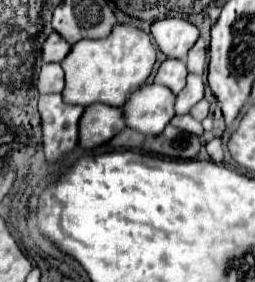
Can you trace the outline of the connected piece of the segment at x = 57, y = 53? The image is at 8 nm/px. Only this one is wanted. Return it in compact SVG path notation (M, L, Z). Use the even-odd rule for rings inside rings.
M52 32L42 46L42 60L44 62L62 62L68 52L70 52L70 44L62 40L58 32Z

